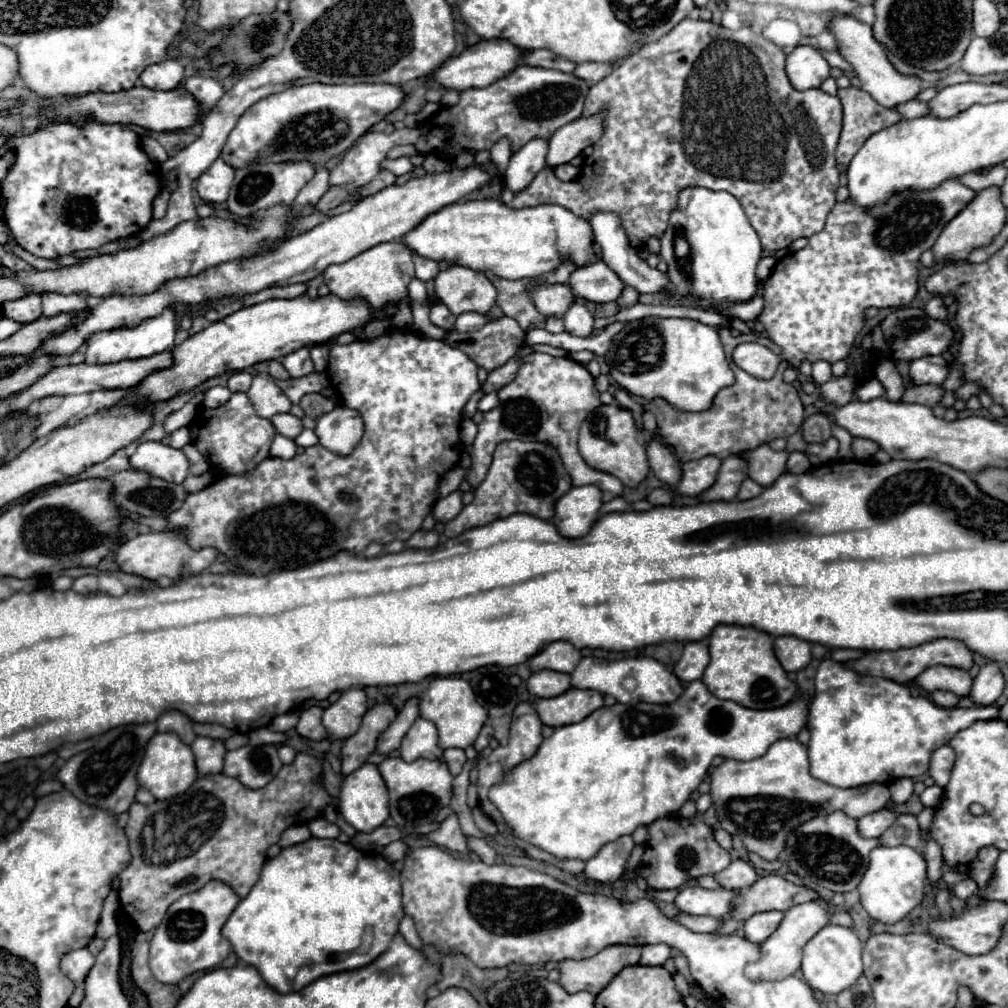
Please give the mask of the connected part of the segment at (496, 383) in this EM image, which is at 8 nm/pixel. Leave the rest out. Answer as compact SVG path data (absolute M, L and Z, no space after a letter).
M513 356L505 366L493 370L493 372L487 376L485 384L481 386L483 392L493 392L493 390L499 390L499 388L503 388L505 384L509 384L509 380L513 380L513 376L519 372L519 366L521 366L521 358L519 358L519 356Z

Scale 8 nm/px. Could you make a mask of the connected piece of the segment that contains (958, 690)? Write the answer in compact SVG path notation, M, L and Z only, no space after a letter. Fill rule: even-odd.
M933 666L927 668L917 680L915 680L925 692L935 690L947 690L957 696L969 696L969 688L973 686L973 678L967 670L951 668L951 666Z

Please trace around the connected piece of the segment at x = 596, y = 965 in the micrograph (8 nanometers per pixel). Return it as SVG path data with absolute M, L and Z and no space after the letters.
M613 946L603 948L597 956L585 960L563 960L559 964L559 984L569 992L593 992L599 994L615 974L619 974L625 966L639 964L641 946Z

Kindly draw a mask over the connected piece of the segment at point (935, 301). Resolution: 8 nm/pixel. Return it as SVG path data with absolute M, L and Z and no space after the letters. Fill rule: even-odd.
M941 296L931 298L931 300L927 302L927 306L925 306L925 312L927 312L931 318L935 318L935 320L945 320L945 318L947 318L947 308L945 308Z

